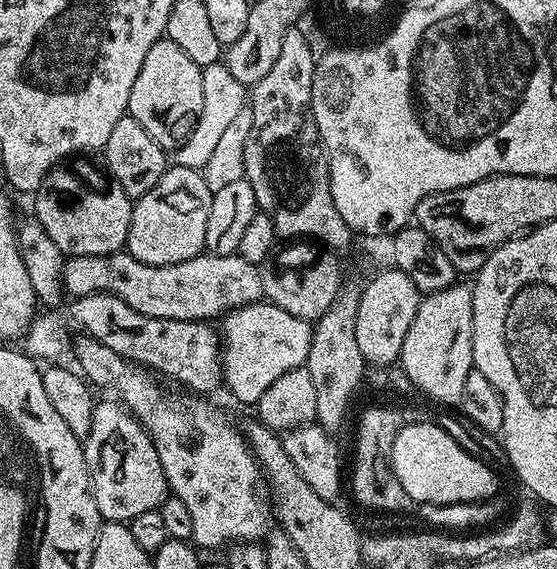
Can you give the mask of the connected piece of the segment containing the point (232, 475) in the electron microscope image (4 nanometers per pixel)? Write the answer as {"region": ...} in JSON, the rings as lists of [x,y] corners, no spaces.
{"region":[[[80,334],[76,340],[76,360],[79,371],[97,389],[109,388],[113,392],[109,393],[119,398],[124,407],[139,420],[141,426],[148,429],[152,445],[158,450],[158,458],[168,479],[171,495],[177,496],[190,513],[194,525],[191,543],[197,549],[220,547],[223,549],[237,542],[260,542],[267,537],[274,524],[274,508],[270,503],[270,492],[266,487],[260,463],[256,461],[256,456],[248,447],[243,431],[239,427],[235,428],[208,401],[211,399],[200,394],[171,396],[168,392],[160,393],[160,384],[156,381],[159,379],[151,371],[132,363],[125,356],[119,356],[114,350],[110,350],[110,346],[98,342],[87,334]]]}

